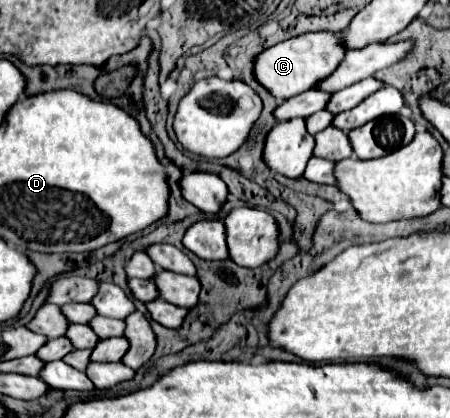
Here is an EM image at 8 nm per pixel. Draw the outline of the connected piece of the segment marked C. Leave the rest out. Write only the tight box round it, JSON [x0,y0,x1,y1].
[253,32,345,100]

